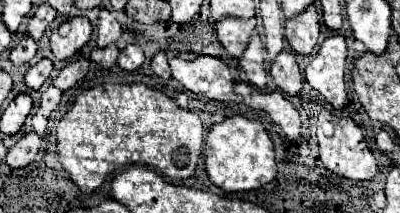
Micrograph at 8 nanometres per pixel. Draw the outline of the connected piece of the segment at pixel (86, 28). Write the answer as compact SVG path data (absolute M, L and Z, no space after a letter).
M72 18L68 20L68 24L70 24L70 32L66 36L56 34L56 30L52 30L50 36L50 48L58 60L68 60L74 54L78 54L92 36L92 26L86 18Z

